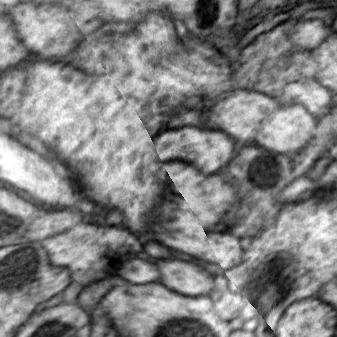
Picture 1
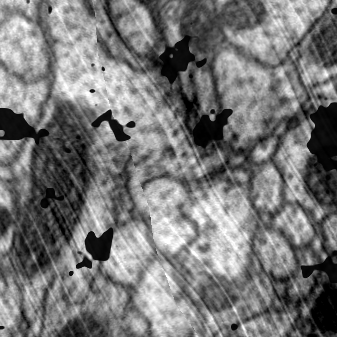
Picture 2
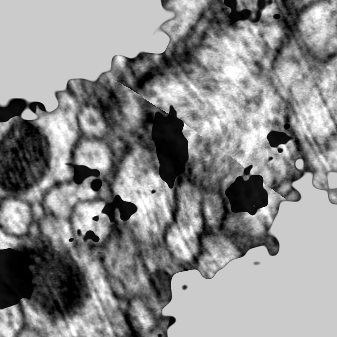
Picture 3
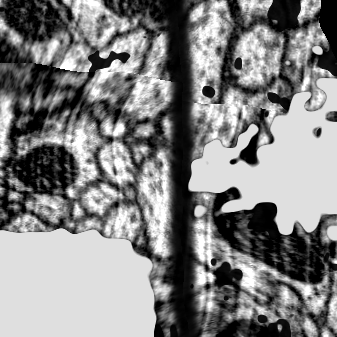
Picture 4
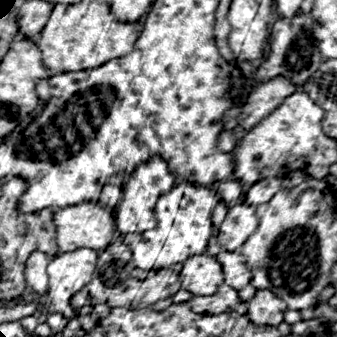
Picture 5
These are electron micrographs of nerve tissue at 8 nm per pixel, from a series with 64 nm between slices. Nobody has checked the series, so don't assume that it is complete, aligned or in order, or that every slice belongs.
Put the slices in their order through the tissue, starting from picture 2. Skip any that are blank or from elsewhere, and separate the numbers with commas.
2, 4, 5, 1, 3

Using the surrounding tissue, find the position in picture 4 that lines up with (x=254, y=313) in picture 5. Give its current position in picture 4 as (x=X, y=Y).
(x=56, y=216)

